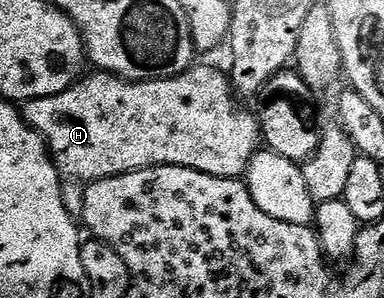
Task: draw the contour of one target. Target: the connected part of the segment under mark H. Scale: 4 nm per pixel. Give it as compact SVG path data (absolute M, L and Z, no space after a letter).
M196 63L178 75L153 81L127 81L103 71L93 74L58 95L39 97L22 105L24 122L48 145L61 178L91 183L156 165L186 167L215 177L240 179L247 174L253 155L262 145L260 122L253 110L251 113L239 105L238 94L225 70L223 73L212 65Z

